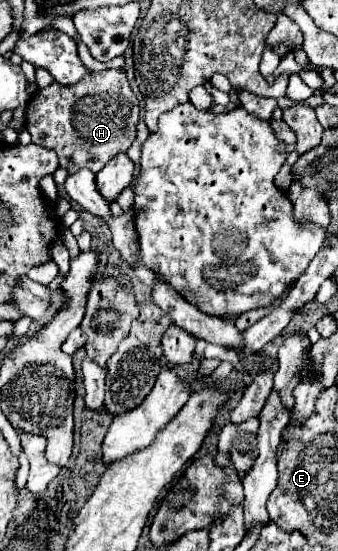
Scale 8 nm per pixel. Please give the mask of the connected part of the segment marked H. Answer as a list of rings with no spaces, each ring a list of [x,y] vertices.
[[[102,70],[102,72],[86,74],[86,78],[82,78],[82,82],[76,82],[74,86],[62,86],[54,82],[46,88],[38,88],[26,106],[26,130],[30,132],[34,144],[42,148],[50,148],[58,154],[60,166],[66,168],[68,174],[74,174],[80,168],[88,168],[96,174],[116,154],[126,152],[130,148],[130,144],[136,138],[138,116],[140,116],[138,98],[134,96],[128,84],[126,72],[124,70]]]

